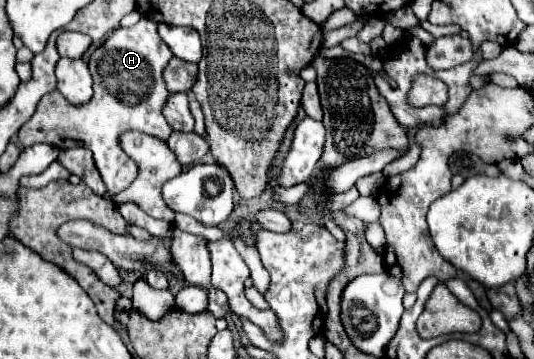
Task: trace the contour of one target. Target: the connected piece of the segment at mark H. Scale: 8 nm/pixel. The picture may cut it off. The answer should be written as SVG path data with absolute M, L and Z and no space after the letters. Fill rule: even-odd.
M141 18L131 28L117 28L99 48L93 50L89 58L89 70L95 90L91 102L87 102L85 106L73 106L57 89L51 94L45 94L35 114L21 126L19 142L23 146L31 146L35 142L51 144L51 138L61 138L83 144L93 152L95 166L107 186L107 194L119 194L137 176L137 168L119 146L119 134L137 130L167 140L173 132L161 112L169 98L163 70L167 68L167 62L171 58L171 50L157 34L157 22Z

